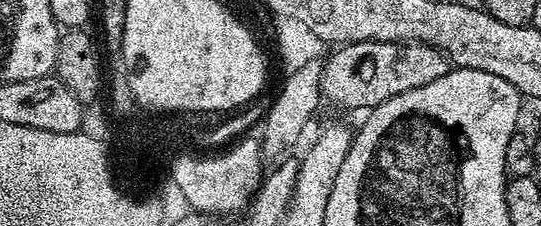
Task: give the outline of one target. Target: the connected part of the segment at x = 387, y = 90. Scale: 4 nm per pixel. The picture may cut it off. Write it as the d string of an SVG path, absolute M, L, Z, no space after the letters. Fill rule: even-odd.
M365 40L359 44L345 44L320 70L320 92L342 108L369 110L420 86L436 82L451 71L452 65L439 48L427 44L389 44L379 40Z

